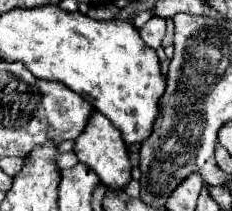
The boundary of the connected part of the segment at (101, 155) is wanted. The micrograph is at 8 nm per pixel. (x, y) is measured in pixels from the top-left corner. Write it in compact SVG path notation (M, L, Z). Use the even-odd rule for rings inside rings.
M93 112L85 130L81 132L81 138L75 140L73 152L77 154L79 162L87 164L91 170L95 170L101 178L101 182L111 188L111 190L121 190L125 184L129 184L131 180L131 162L127 156L127 146L121 138L121 132L113 126L113 122L109 122L109 118L105 118L101 112Z

